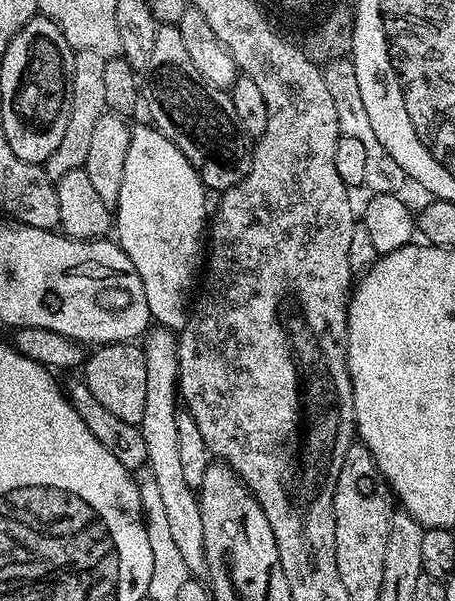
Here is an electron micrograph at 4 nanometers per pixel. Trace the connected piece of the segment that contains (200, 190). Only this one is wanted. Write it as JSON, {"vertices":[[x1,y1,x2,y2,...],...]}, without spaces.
{"vertices":[[144,124,144,126,139,127,136,125,134,129,132,129,131,139,129,140,129,152,125,152,125,176,121,176,121,196,113,207,113,230,116,235,119,233,119,235,117,235,119,247,127,254,129,260,133,260,133,268,137,268,137,276,141,276,141,284,145,288,145,300,149,304,149,312,151,313,152,319,165,330,178,332,182,330,183,326,187,323,189,303,193,298,191,285,193,285,194,282,196,285,197,274,195,278,195,269,197,269,198,266,200,269,201,251,205,246,205,223,209,218,207,197,209,197,209,194,203,185,203,181,197,176,193,164,189,164,189,160,185,160,185,156,177,148,177,144,173,144,160,130,155,129,155,127,150,124]]}

